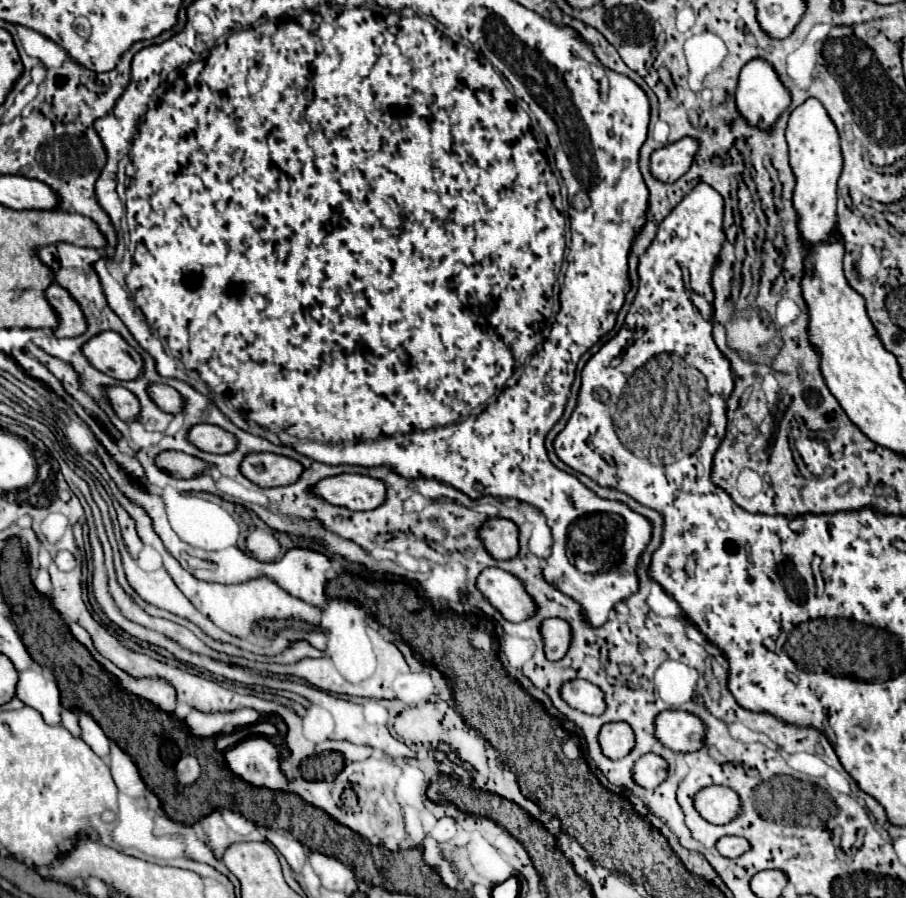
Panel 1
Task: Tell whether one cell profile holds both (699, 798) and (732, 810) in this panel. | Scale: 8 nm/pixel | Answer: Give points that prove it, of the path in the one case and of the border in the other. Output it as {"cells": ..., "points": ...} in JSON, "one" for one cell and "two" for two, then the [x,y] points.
{"cells":"one","points":[[716,796]]}

